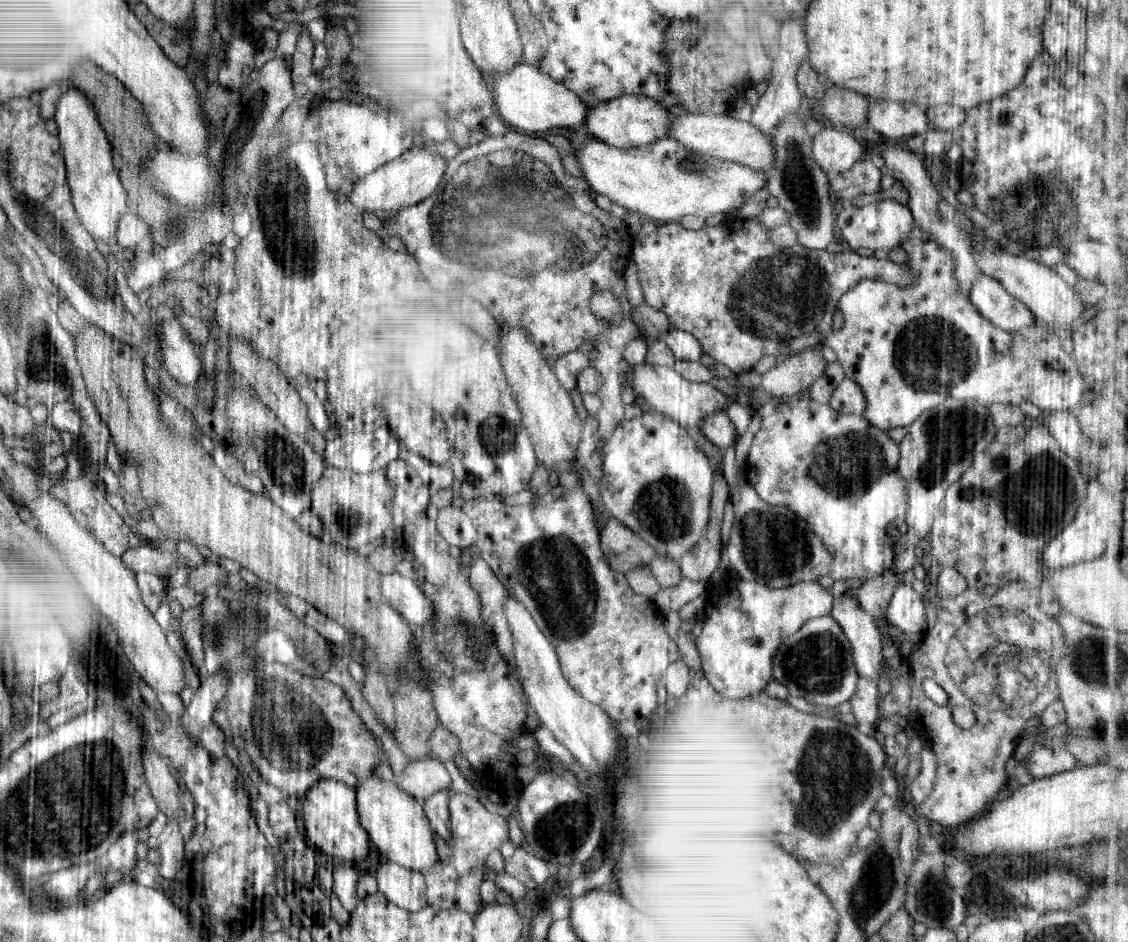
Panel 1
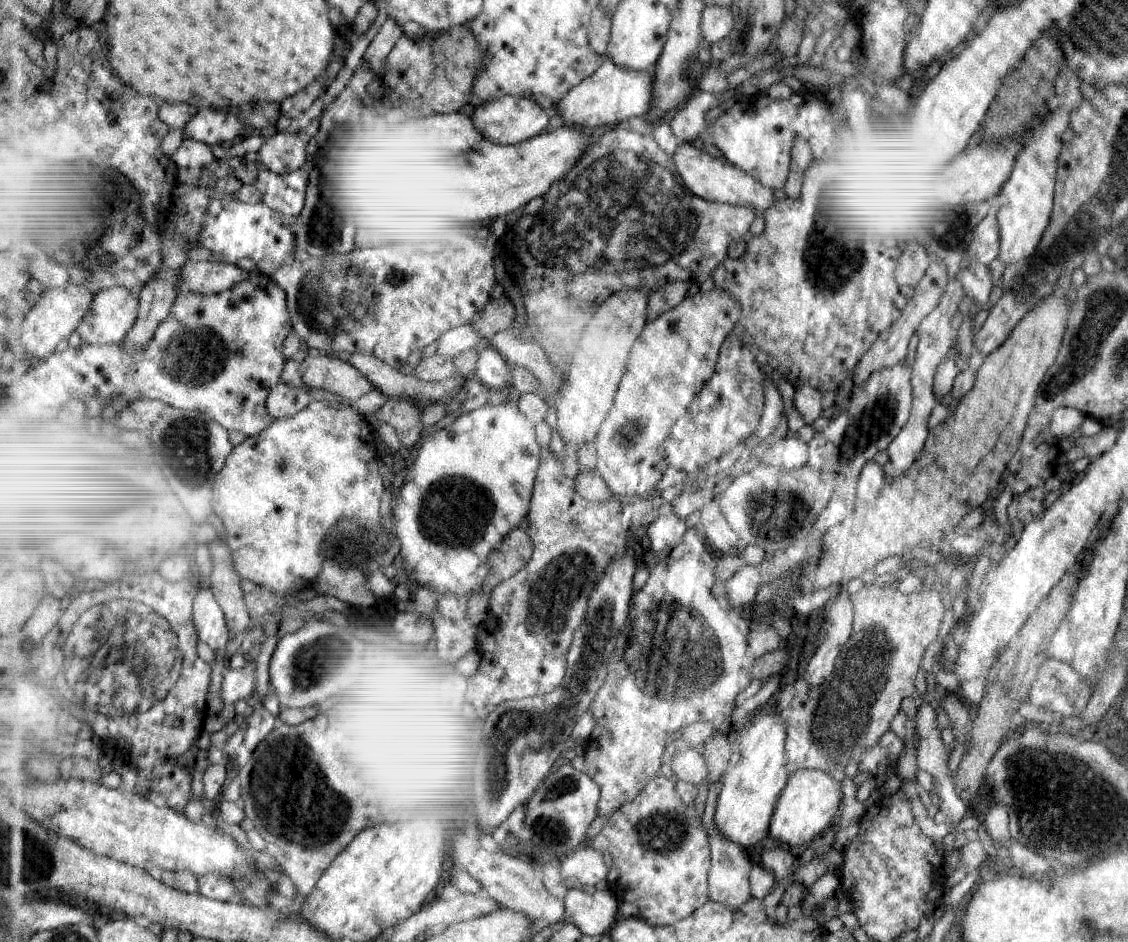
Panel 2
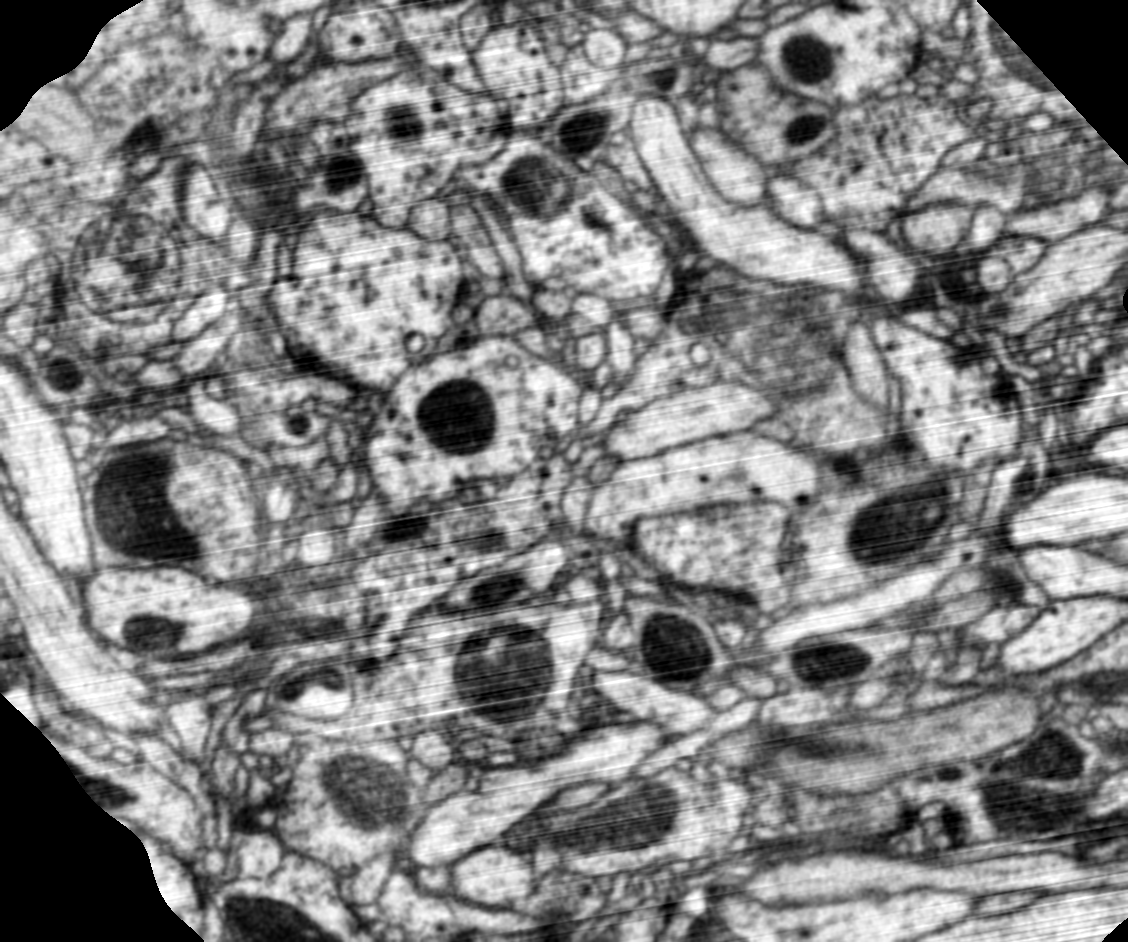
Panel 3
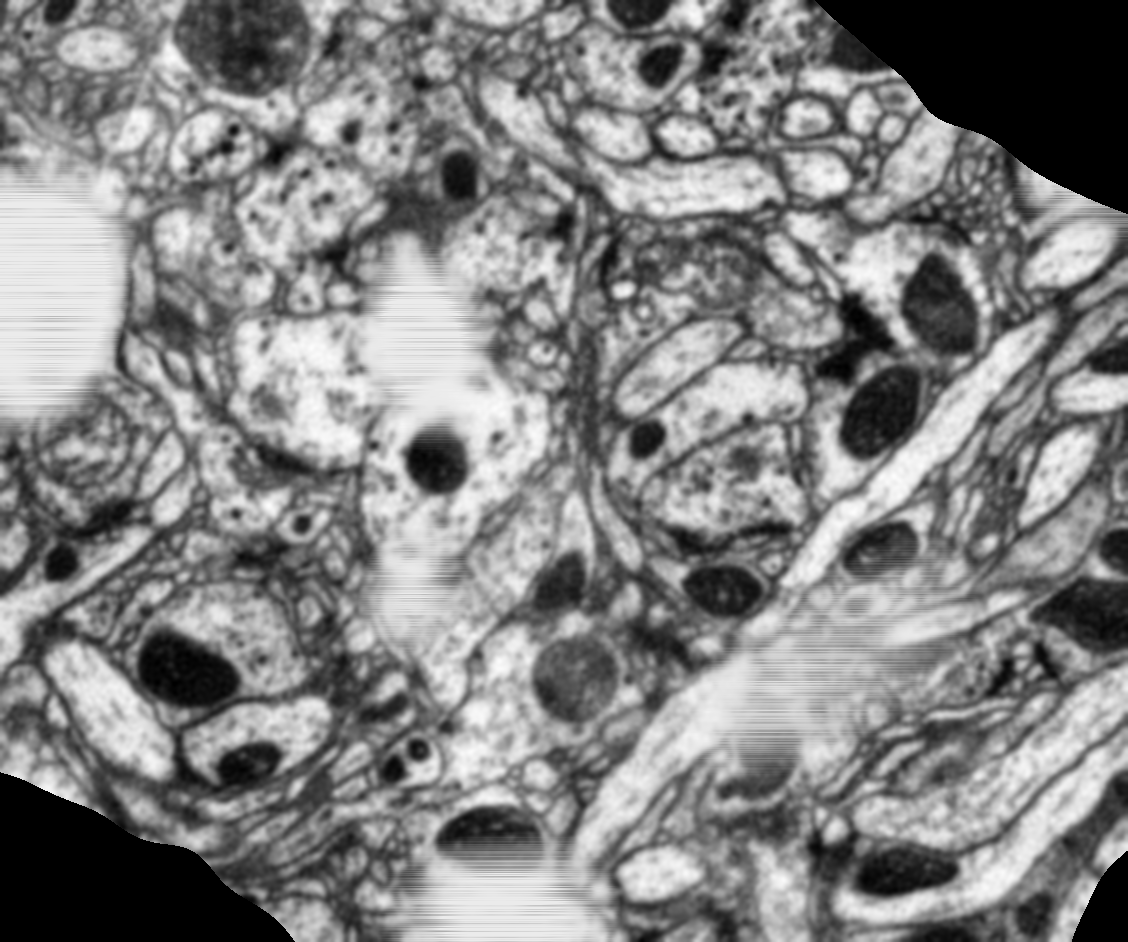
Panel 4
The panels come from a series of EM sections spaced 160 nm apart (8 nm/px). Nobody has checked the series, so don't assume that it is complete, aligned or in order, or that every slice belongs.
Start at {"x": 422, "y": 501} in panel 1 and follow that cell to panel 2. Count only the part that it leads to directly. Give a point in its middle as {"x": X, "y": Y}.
{"x": 722, "y": 536}

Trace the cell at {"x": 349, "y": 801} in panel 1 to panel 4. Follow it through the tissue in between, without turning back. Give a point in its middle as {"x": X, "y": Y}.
{"x": 658, "y": 874}

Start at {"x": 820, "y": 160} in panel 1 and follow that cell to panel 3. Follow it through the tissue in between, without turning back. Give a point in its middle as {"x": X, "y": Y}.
{"x": 603, "y": 49}

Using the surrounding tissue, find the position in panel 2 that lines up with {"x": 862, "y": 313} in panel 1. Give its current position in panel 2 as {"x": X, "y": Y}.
{"x": 265, "y": 313}

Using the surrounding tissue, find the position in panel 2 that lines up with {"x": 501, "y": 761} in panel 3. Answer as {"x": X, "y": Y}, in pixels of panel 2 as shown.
{"x": 735, "y": 713}

